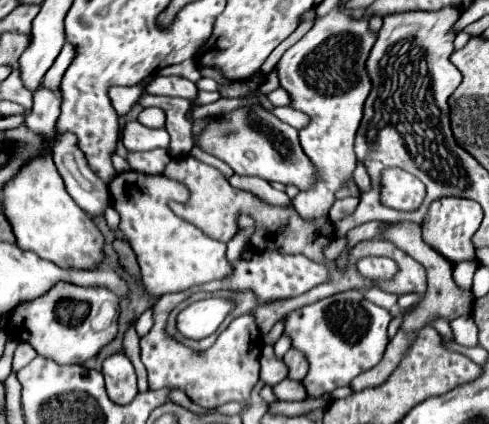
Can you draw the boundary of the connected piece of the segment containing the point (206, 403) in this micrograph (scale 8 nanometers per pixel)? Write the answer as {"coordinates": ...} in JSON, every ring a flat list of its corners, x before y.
{"coordinates":[[176,292,176,294,164,294,152,304,154,326,144,338,140,338,142,362,148,370,148,386,152,390,164,386,182,388,192,402,204,408,216,408,230,400,246,398,246,388,252,388,252,382,258,382,258,370,260,370,258,358,262,348,262,336,254,324,254,318,248,314,234,318,232,324,218,336,218,342,210,350,206,350,204,354,196,354,166,332,166,320,180,302,182,292]]}

